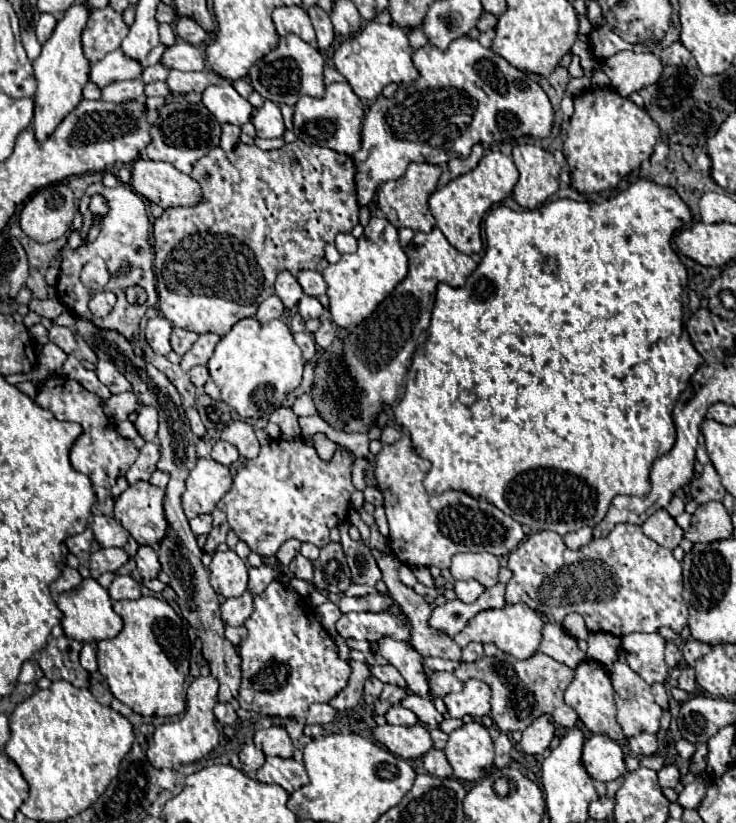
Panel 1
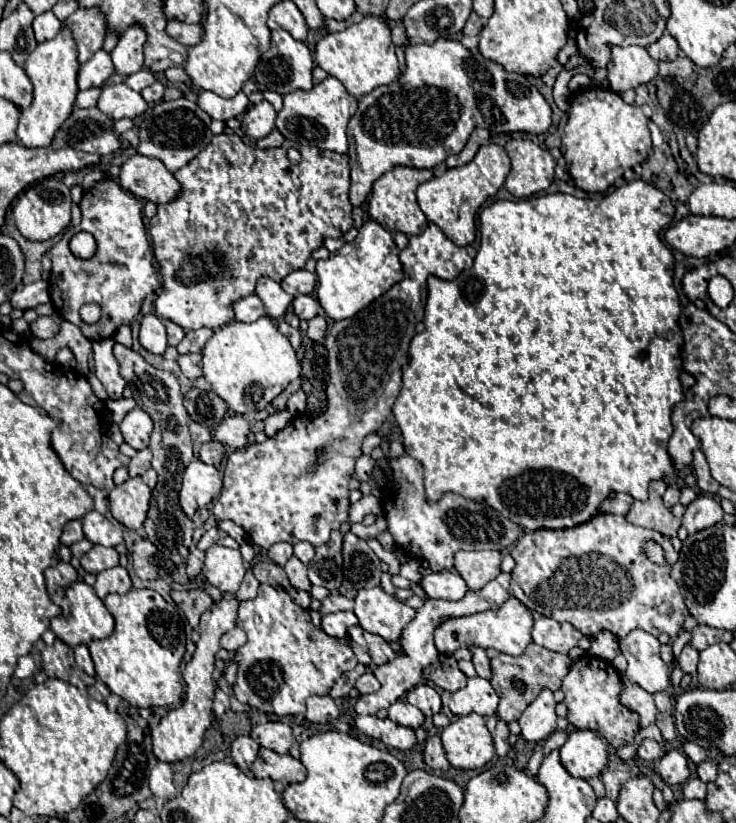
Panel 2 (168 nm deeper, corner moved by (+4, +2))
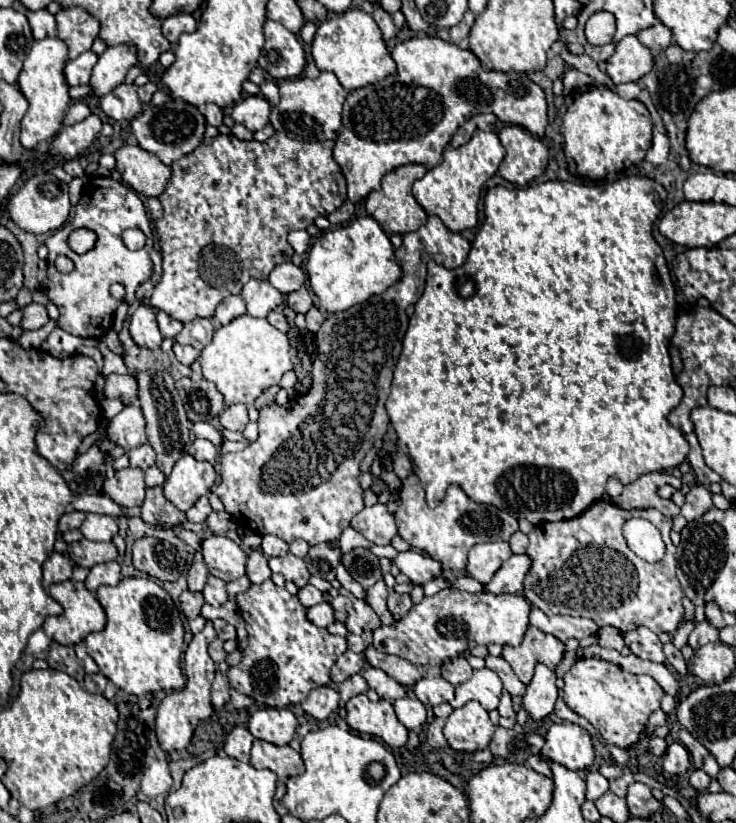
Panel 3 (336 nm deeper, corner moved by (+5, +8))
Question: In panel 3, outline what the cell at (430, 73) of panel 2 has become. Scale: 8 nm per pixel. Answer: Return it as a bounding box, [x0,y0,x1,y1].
[334,35,548,203]

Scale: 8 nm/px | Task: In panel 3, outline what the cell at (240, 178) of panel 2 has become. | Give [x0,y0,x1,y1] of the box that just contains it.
[150,133,346,323]

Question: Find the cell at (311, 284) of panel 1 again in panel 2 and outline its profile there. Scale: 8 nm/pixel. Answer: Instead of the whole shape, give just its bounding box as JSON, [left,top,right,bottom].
[281,269,317,295]

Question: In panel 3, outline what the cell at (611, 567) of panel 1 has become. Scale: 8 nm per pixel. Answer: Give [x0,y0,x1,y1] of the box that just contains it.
[524,501,684,633]

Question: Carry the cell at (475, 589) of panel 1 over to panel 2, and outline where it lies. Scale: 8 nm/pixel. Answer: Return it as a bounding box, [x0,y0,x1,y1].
[421,569,467,601]

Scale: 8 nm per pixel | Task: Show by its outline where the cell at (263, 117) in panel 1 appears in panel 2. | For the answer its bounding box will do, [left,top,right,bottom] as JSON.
[241,101,277,139]

